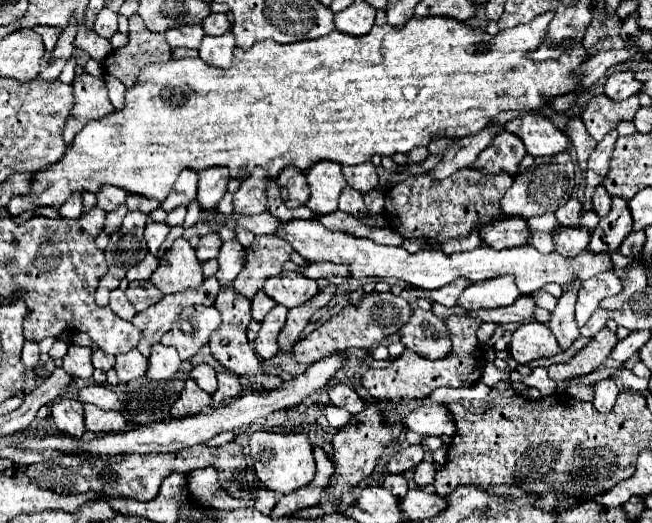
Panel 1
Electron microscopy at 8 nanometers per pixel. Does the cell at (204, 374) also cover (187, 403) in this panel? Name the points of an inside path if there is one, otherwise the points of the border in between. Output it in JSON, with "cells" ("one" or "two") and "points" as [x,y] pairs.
{"cells":"two","points":[[189,378],[193,379],[203,391],[212,396]]}

